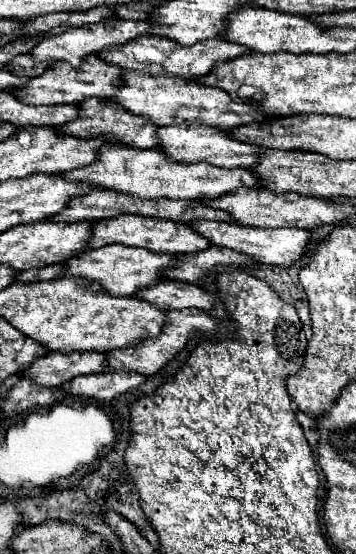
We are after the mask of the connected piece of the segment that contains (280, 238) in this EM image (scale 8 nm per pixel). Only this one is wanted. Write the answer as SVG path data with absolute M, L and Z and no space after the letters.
M197 221L191 225L195 227L195 231L205 235L213 245L229 247L233 251L247 253L257 263L279 265L279 267L291 267L295 261L299 261L305 255L305 247L311 241L311 231L305 229L261 229L261 227L223 223L223 221Z

